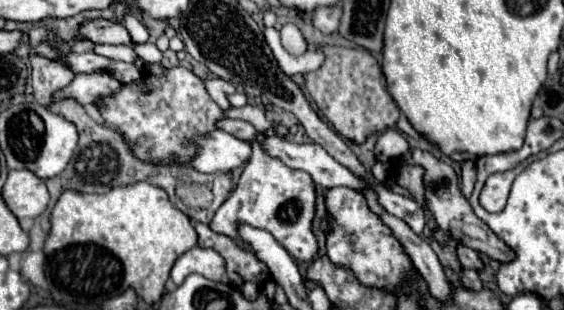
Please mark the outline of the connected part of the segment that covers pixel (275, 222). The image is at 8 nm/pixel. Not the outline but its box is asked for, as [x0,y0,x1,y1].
[209,142,317,262]

